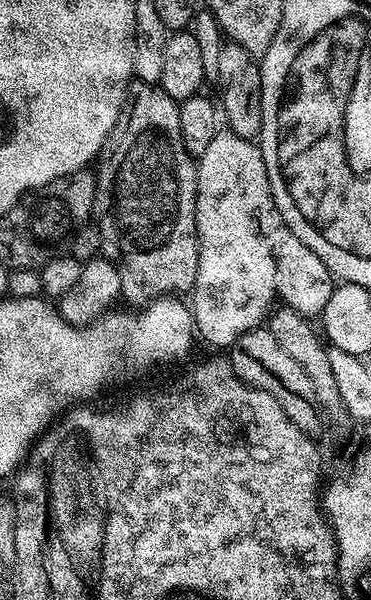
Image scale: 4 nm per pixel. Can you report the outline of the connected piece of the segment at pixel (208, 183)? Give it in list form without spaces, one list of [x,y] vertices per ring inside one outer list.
[[[219,131],[212,135],[212,139],[208,139],[208,143],[197,154],[198,174],[196,175],[196,203],[194,204],[194,250],[196,251],[196,259],[194,260],[194,273],[190,276],[188,282],[188,292],[190,300],[194,306],[194,315],[198,318],[198,330],[202,336],[203,342],[207,346],[215,345],[215,350],[226,351],[240,339],[245,337],[253,337],[256,334],[268,330],[269,323],[273,319],[276,311],[280,307],[291,310],[308,322],[313,322],[319,316],[324,307],[324,299],[328,299],[328,291],[332,284],[326,272],[316,263],[316,259],[312,259],[312,255],[308,251],[304,251],[304,247],[297,245],[283,229],[278,218],[274,216],[274,208],[270,202],[268,195],[268,187],[264,179],[264,167],[262,166],[262,153],[258,149],[255,142],[248,139],[240,139],[240,135],[229,131]]]

